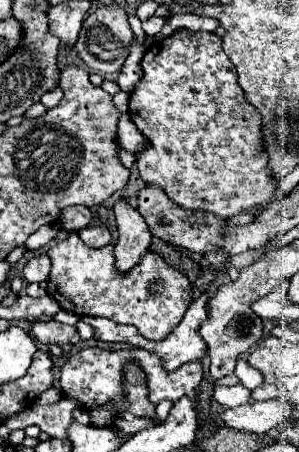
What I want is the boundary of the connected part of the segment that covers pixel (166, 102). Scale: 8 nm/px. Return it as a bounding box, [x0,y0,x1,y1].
[129,30,277,218]

